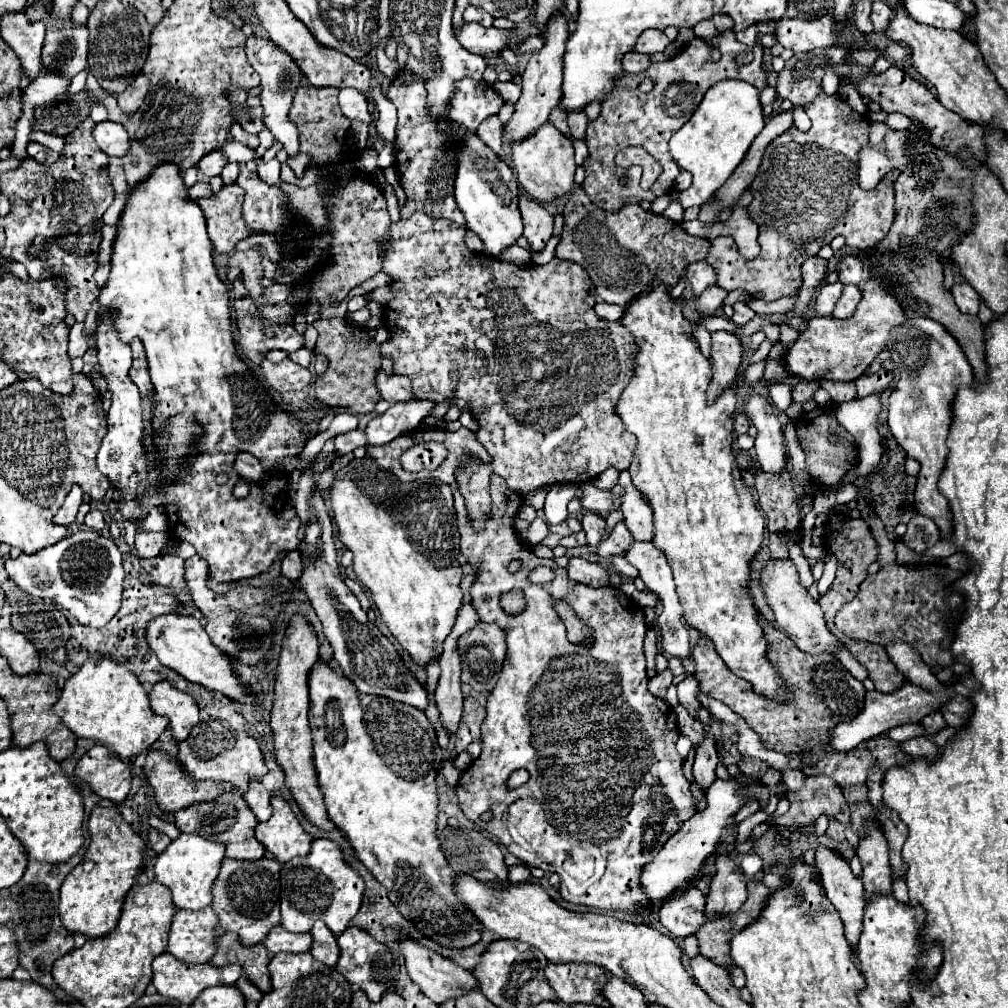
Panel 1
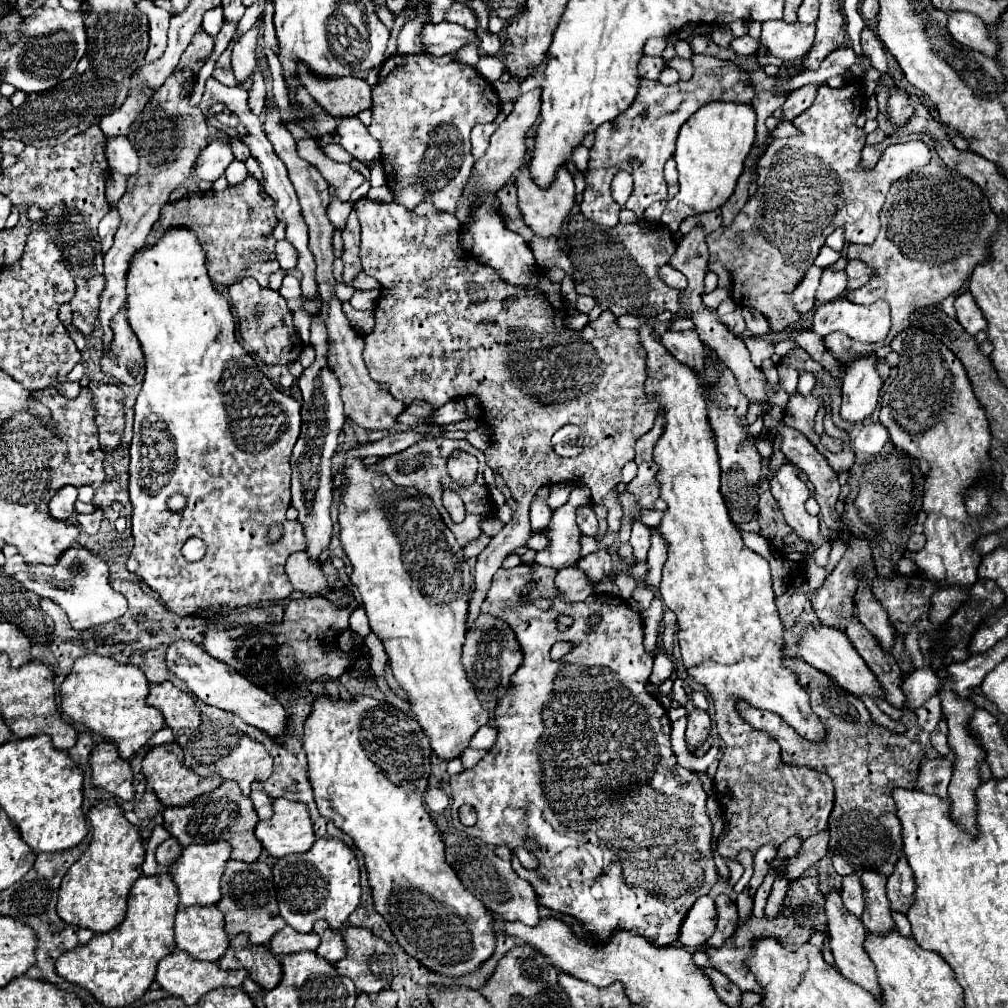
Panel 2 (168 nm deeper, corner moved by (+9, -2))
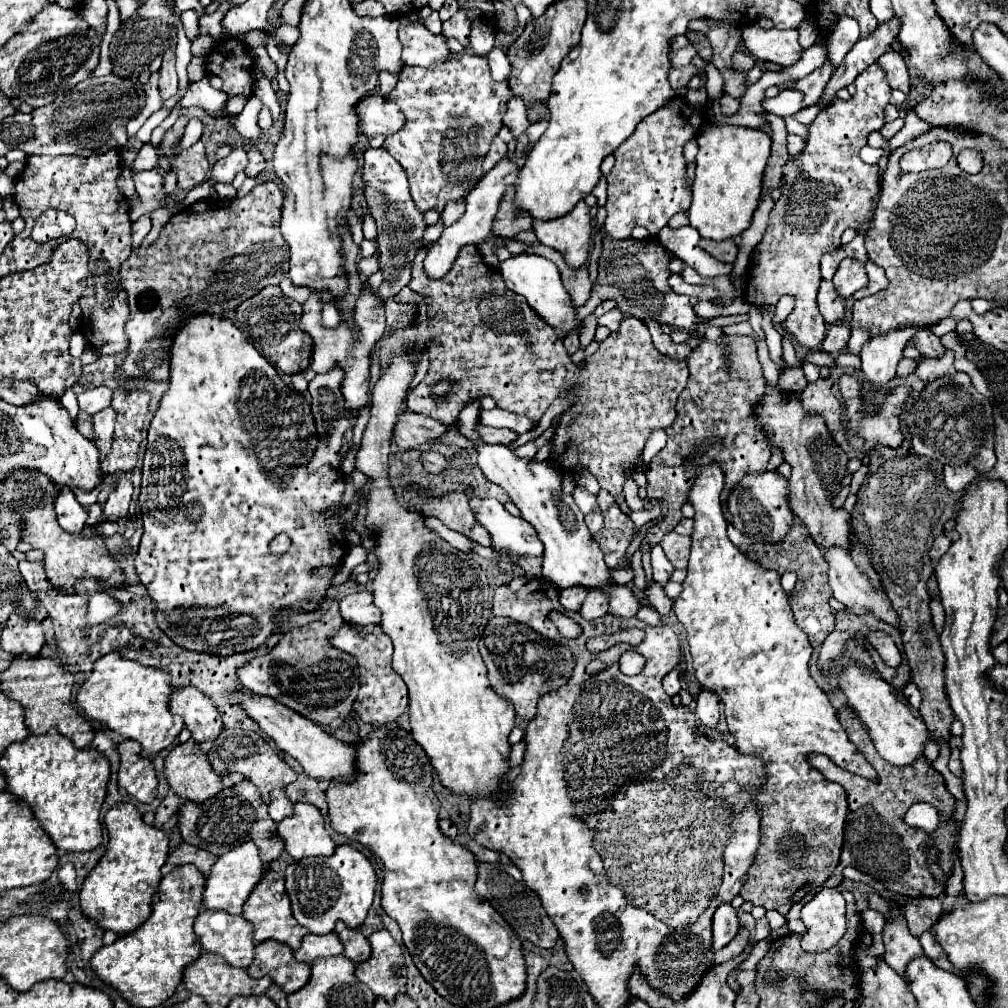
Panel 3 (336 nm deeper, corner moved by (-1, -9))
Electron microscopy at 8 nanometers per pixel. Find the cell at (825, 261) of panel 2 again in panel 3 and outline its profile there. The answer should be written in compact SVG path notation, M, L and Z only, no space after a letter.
M838 248L838 250L830 252L830 254L826 254L826 256L822 258L822 278L824 278L824 280L832 280L834 272L838 270L838 264L840 264L844 258L846 258L844 248Z

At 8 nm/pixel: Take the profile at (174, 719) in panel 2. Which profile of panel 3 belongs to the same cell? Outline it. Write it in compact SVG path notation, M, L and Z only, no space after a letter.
M176 688L170 696L168 710L184 720L202 752L208 752L212 748L214 738L222 730L222 718L216 706L200 690Z

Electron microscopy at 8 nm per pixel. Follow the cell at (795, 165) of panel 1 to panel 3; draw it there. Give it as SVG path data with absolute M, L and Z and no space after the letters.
M877 63L870 65L854 81L856 93L850 100L834 100L830 106L822 108L820 114L812 124L808 124L808 138L806 148L798 156L790 156L788 164L784 164L784 176L782 176L782 196L776 200L768 228L762 236L762 240L752 250L752 264L748 270L748 282L744 290L746 302L762 308L762 306L774 306L784 294L794 296L796 304L790 316L784 320L784 328L788 334L792 334L800 344L808 348L820 346L820 342L826 336L826 324L822 314L816 306L816 294L820 286L820 258L836 248L840 248L840 236L846 228L854 228L858 234L868 236L872 218L874 218L874 202L880 194L880 168L876 164L862 162L860 148L866 144L866 138L872 130L880 130L884 122L884 106L890 100L890 86L883 70Z

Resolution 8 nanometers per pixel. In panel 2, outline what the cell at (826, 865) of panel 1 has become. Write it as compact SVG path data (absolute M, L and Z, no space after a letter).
M834 891L830 895L826 895L826 915L828 915L828 929L830 929L830 949L834 953L836 959L836 967L838 971L852 983L864 987L866 991L870 991L876 999L882 997L882 989L878 983L878 975L876 975L876 967L870 961L866 949L864 949L864 939L866 939L866 927L862 925L862 921L858 917L854 917L852 913L846 911L840 893Z

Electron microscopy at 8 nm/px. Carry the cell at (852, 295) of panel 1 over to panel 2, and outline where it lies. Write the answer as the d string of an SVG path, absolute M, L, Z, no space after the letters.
M834 299L816 309L812 331L822 337L844 331L856 341L882 341L890 331L890 307L886 301L854 305L846 299Z

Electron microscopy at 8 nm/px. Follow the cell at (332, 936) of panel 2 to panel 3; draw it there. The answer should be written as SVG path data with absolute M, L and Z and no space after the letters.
M338 922L336 928L334 928L334 934L340 938L340 942L344 944L344 956L350 958L354 964L360 964L364 960L368 960L370 956L370 944L368 940L362 936L362 932L356 928L348 928L344 922Z

